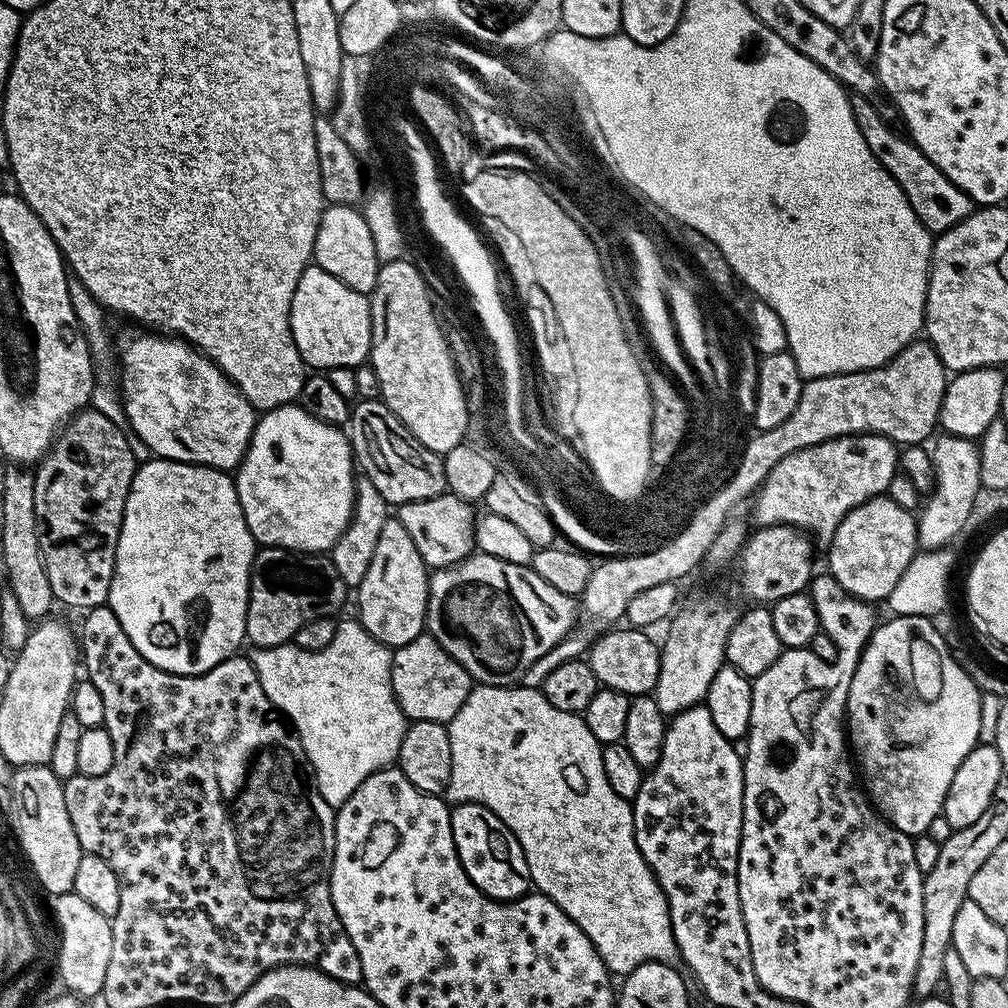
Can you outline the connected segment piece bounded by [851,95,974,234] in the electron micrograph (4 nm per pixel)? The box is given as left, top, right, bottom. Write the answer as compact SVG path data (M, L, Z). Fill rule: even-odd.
M853 95L851 102L854 122L858 122L858 130L862 130L862 138L866 138L870 154L874 154L874 158L878 158L881 166L892 175L894 182L902 186L914 214L918 214L928 232L939 234L950 230L973 212L972 199L958 186L954 186L954 182L950 182L950 178L946 178L946 174L942 174L942 170L938 170L938 166L934 166L934 162L930 162L930 158L926 158L926 154L922 154L919 146L913 144L907 135L899 136L891 128L892 124L879 116L871 100Z

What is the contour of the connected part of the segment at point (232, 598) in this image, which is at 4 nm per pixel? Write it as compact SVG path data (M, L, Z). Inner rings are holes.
M148 458L145 464L143 461L137 467L130 486L130 494L126 498L120 537L116 547L116 569L112 575L107 607L111 608L113 614L118 618L118 622L122 622L122 630L126 630L130 642L134 642L138 654L142 654L142 658L146 658L146 662L179 676L201 676L204 672L221 664L223 660L237 655L239 648L236 647L240 643L242 645L245 643L248 580L252 576L252 560L256 557L257 551L256 539L250 534L250 526L246 526L246 518L242 514L242 506L238 502L236 481L227 471L219 468L207 468L205 464L187 464L177 460Z

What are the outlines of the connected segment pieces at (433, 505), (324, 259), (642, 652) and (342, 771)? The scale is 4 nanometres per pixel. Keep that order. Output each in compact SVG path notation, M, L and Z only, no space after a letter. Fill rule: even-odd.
M451 494L419 500L413 504L401 504L398 518L406 526L418 554L422 554L429 569L455 568L474 552L474 525L477 513L472 513L473 505L467 500Z
M328 204L320 219L312 254L318 267L346 282L346 286L365 294L374 290L381 262L374 254L374 234L370 234L370 226L366 226L366 218L359 207Z
M616 626L597 635L586 659L594 670L598 683L631 697L655 693L660 669L660 650L657 641L652 641L648 636L651 635L647 631L631 626Z
M359 619L340 620L336 625L334 642L326 650L302 650L295 642L280 644L277 648L253 647L250 659L266 690L266 698L284 713L296 733L300 735L306 758L312 763L312 773L318 794L334 810L341 808L349 798L370 778L370 774L397 763L402 738L410 723L398 706L392 689L392 652L387 644L378 642L360 624Z

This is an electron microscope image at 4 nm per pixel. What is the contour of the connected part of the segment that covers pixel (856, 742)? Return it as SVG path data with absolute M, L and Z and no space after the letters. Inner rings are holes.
M893 615L879 625L873 632L868 644L864 647L860 660L852 669L852 681L848 691L848 707L846 709L846 739L850 745L851 755L858 765L859 775L862 777L863 787L870 797L875 809L888 823L902 830L913 838L927 833L930 822L934 822L936 816L944 810L944 799L950 790L950 782L954 782L954 774L958 774L958 766L962 766L962 758L970 754L970 750L976 747L980 739L980 697L982 695L976 683L968 677L966 670L954 662L946 642L942 642L942 634L934 630L931 619L926 616L898 616Z

